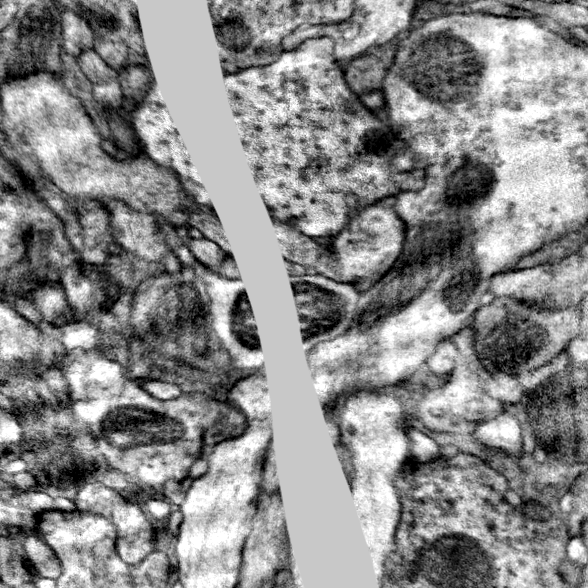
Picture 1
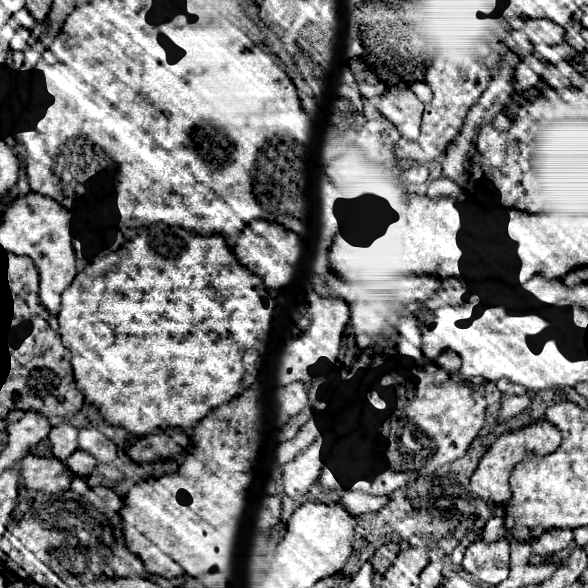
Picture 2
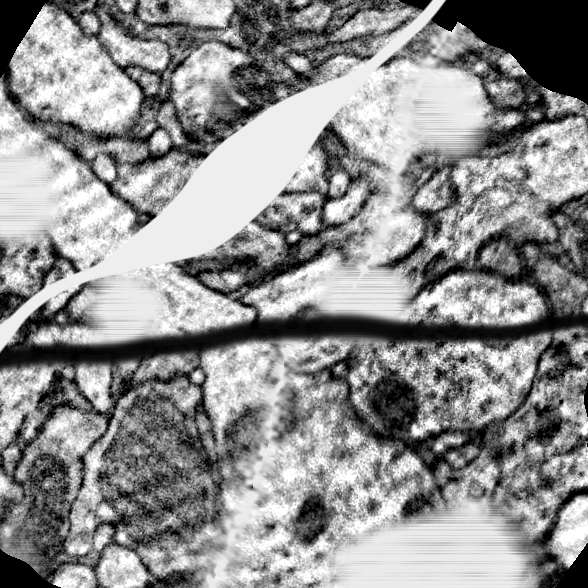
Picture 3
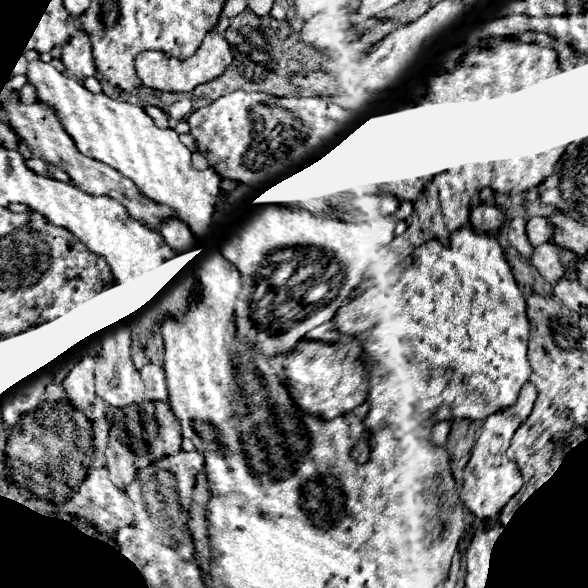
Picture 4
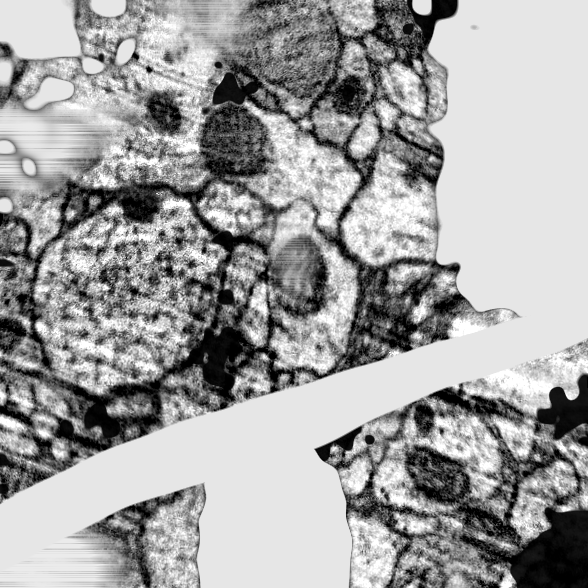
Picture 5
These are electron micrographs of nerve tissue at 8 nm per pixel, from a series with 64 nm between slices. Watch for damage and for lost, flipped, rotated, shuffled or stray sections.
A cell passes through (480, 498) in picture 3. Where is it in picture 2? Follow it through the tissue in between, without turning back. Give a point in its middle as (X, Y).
(35, 226)

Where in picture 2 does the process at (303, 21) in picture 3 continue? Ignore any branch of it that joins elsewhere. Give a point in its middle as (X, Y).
(401, 582)

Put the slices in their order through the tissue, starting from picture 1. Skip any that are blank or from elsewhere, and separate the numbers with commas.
1, 4, 2, 5, 3

